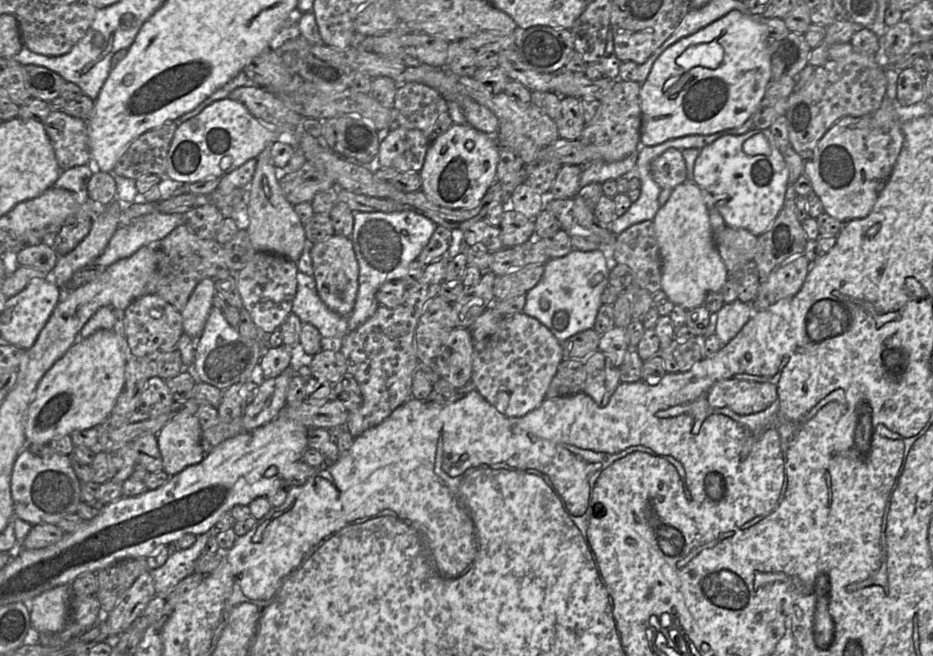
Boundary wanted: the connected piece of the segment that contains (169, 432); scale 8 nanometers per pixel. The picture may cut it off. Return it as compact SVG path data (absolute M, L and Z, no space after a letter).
M183 413L170 420L156 434L163 470L170 476L202 461L202 428L195 415Z

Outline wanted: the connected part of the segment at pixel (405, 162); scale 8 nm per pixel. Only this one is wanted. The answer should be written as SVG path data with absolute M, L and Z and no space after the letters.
M395 125L380 141L375 165L394 168L400 173L419 173L431 140L420 130Z

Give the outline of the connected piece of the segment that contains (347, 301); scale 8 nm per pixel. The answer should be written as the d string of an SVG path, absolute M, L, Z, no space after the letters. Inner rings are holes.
M334 233L329 238L313 244L310 249L313 277L323 303L335 313L349 316L353 310L357 291L359 266L350 237Z

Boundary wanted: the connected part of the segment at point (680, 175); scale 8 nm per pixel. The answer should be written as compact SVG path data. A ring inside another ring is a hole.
M676 148L664 151L651 163L651 175L662 190L685 183L687 171L682 152Z

